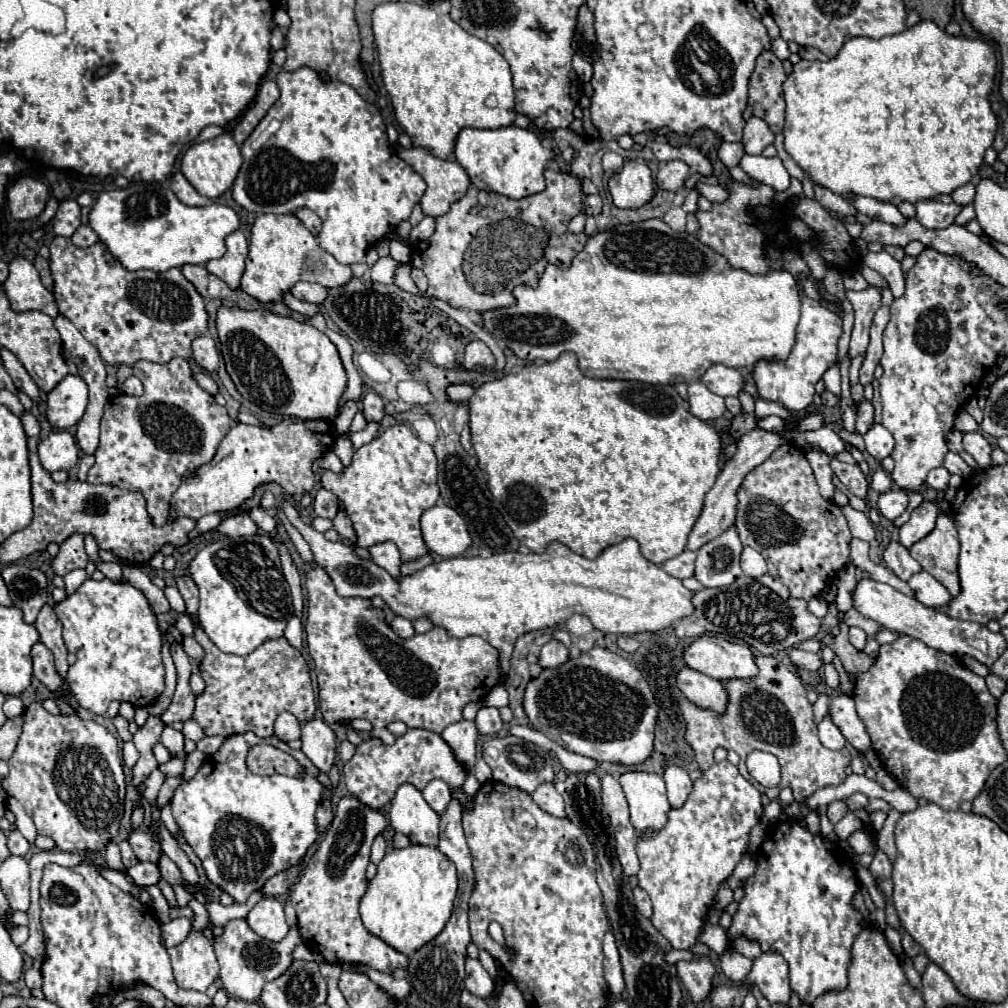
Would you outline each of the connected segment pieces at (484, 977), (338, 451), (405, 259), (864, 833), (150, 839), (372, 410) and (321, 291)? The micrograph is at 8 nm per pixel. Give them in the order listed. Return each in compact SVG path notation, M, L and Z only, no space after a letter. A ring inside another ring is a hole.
M467 959L465 963L467 969L467 979L465 979L465 987L469 993L481 997L481 999L489 999L493 997L495 991L495 981L493 977L483 969L483 965L475 959Z
M339 437L339 439L335 439L335 443L331 445L331 451L341 459L343 467L349 467L349 465L351 465L353 447L351 447L351 443L349 443L349 441L341 441L341 437Z
M393 241L393 243L391 243L391 257L393 257L397 263L409 263L411 251L409 251L407 245Z
M861 829L861 831L855 831L849 839L847 839L847 843L851 845L851 849L855 851L855 853L875 853L875 849L871 847L871 841L869 841L869 835L871 835L871 831L867 831L867 829Z
M151 827L137 829L131 833L131 849L139 861L149 861L149 863L159 863L163 853L159 847L159 839Z
M369 391L363 399L361 411L367 421L381 421L383 419L383 399L375 391Z
M297 283L291 289L291 293L297 299L303 299L307 303L317 303L317 305L323 305L323 299L327 299L327 289L317 283Z

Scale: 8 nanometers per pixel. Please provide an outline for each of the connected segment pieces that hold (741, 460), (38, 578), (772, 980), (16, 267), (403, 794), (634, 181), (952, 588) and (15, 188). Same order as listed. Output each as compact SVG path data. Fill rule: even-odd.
M763 429L747 431L747 433L737 441L737 451L735 451L735 455L723 465L721 473L717 475L717 481L715 481L713 489L711 489L711 491L707 493L707 497L705 497L705 507L703 507L703 511L701 511L701 515L699 515L699 519L697 519L697 523L695 523L695 527L693 527L691 533L689 533L687 549L697 551L697 549L701 549L707 541L719 537L725 529L733 527L733 523L735 523L735 511L737 511L737 503L739 503L739 501L737 501L737 489L741 487L745 475L747 475L751 469L755 469L755 467L759 467L761 463L765 463L765 459L767 459L779 445L783 445L783 443L787 443L787 439L785 439L783 435L769 433L769 431L763 431Z
M13 563L1 571L1 577L9 589L13 605L25 613L27 623L35 623L41 607L49 599L45 573L31 569L29 565Z
M763 953L753 961L753 967L745 981L741 983L743 995L751 993L751 987L755 985L769 1003L787 1003L791 997L789 989L789 971L787 963L779 953Z
M15 257L9 263L9 277L3 287L13 311L43 311L51 319L59 315L53 295L43 287L35 265L25 257Z
M403 783L391 799L389 821L393 829L407 835L411 843L437 845L439 841L439 815L411 783Z
M639 159L627 161L621 171L611 175L609 193L619 209L643 207L653 197L653 177L649 167Z
M941 513L937 517L935 529L925 539L915 543L909 553L929 575L933 575L941 585L947 587L951 597L957 597L961 593L957 571L959 537L949 515Z
M31 177L17 179L7 191L7 207L11 217L17 221L37 219L43 213L47 201L49 189Z

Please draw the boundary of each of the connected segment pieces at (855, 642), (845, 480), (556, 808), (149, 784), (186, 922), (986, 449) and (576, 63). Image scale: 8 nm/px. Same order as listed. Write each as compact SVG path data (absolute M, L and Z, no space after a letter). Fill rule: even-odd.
M851 627L851 629L849 629L849 641L851 641L851 645L853 645L855 649L863 651L863 649L865 649L865 643L867 643L867 635L865 635L863 629Z
M831 459L831 469L839 477L839 481L849 489L849 493L853 493L861 499L867 495L869 483L857 465L847 465L847 463L841 463L837 459Z
M543 783L539 785L533 793L531 799L547 813L555 815L555 817L565 817L565 809L563 809L563 797L557 793L553 783Z
M156 768L146 780L146 788L144 798L152 804L156 799L158 792L164 783L166 776L161 773L159 768Z
M179 917L179 919L173 919L165 925L161 925L163 945L169 949L169 947L183 943L183 939L189 935L191 929L193 929L193 919L187 919L187 917Z
M965 433L963 435L965 451L979 463L981 469L987 469L991 463L991 445L981 433Z
M574 54L572 58L572 66L583 82L590 82L593 74L593 68L590 62L588 62L583 56Z

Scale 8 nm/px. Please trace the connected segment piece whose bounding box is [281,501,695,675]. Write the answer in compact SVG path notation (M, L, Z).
M283 501L281 507L287 519L291 521L291 525L311 545L315 563L321 565L331 575L335 589L341 597L371 599L375 595L381 595L395 615L401 615L409 621L415 621L419 617L429 617L433 625L443 625L451 637L457 637L457 639L469 637L469 635L483 637L489 645L493 645L499 651L501 675L509 671L509 659L519 635L529 633L529 631L551 629L555 625L565 625L573 613L589 617L593 627L603 633L635 635L641 631L649 631L649 633L661 631L665 627L671 627L675 621L691 615L691 611L695 611L691 603L693 593L687 587L683 587L683 583L677 577L667 575L659 565L647 561L641 555L639 543L635 539L623 539L621 543L607 547L597 559L585 559L557 541L549 543L549 547L543 553L527 553L527 555L499 553L499 555L491 555L489 559L453 557L453 559L437 561L411 577L401 577L401 581L395 581L385 569L377 567L373 561L361 559L351 547L345 547L341 541L331 543L323 537L323 533L315 531L313 527L307 527L301 521L293 503Z

